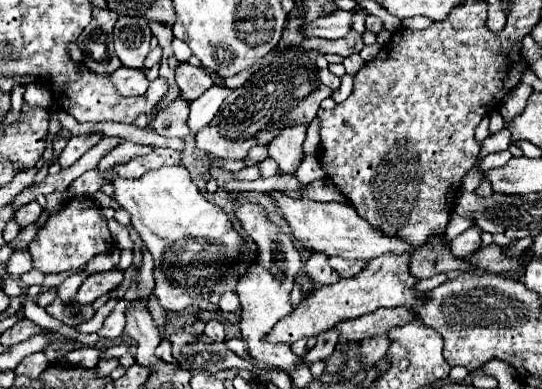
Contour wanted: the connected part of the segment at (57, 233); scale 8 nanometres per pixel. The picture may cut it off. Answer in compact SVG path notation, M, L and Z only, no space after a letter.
M71 198L59 212L51 214L47 224L29 244L29 252L33 258L33 268L41 270L43 274L53 274L53 272L79 270L93 256L109 252L113 250L113 246L115 242L107 228L105 216L101 214L101 208L91 198Z

